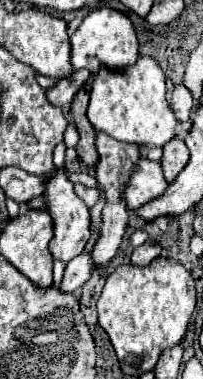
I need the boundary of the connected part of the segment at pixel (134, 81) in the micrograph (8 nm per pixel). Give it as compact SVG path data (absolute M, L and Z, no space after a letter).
M140 56L136 64L124 70L110 70L102 66L94 74L88 120L98 132L106 132L108 136L144 144L144 146L164 146L176 134L176 116L166 102L166 74L160 64L150 56Z

